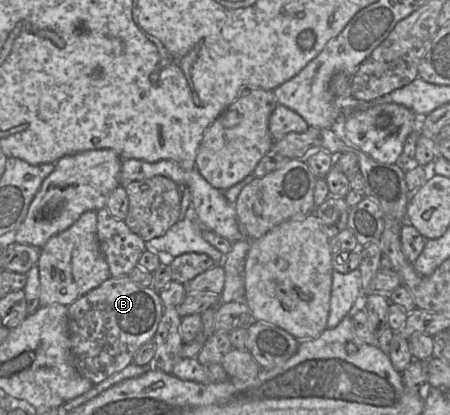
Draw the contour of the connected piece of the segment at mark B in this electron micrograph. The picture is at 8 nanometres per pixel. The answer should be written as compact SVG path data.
M110 276L98 287L68 306L73 362L93 384L128 366L137 350L153 339L163 315L159 293L143 287L128 276Z

